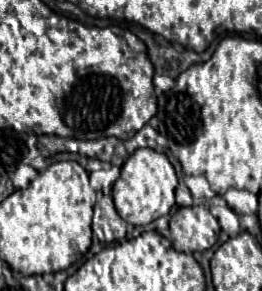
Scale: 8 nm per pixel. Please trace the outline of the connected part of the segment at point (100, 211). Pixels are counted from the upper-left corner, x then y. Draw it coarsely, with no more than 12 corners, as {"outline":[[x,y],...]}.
{"outline":[[110,195],[95,205],[92,231],[107,244],[126,237],[127,223]]}

